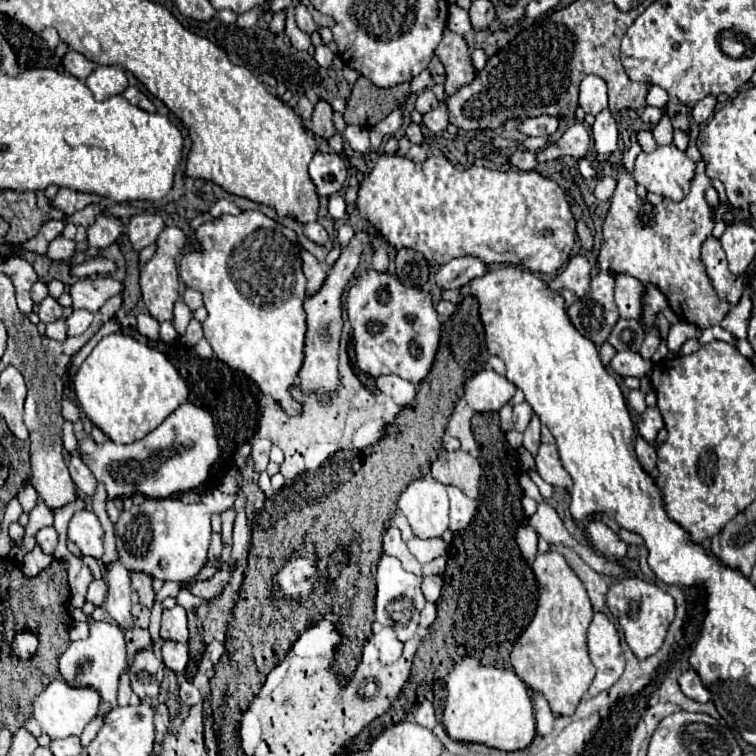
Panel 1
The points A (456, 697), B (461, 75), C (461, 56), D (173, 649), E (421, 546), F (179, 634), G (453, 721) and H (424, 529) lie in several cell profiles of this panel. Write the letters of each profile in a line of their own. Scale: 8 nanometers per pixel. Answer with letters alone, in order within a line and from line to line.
A G
B C
D
E
F
H

